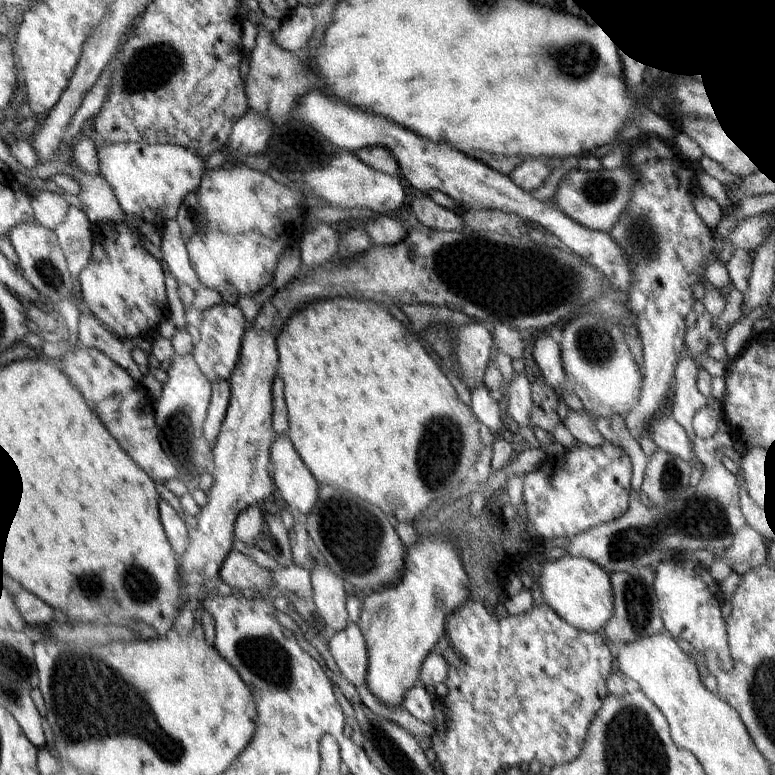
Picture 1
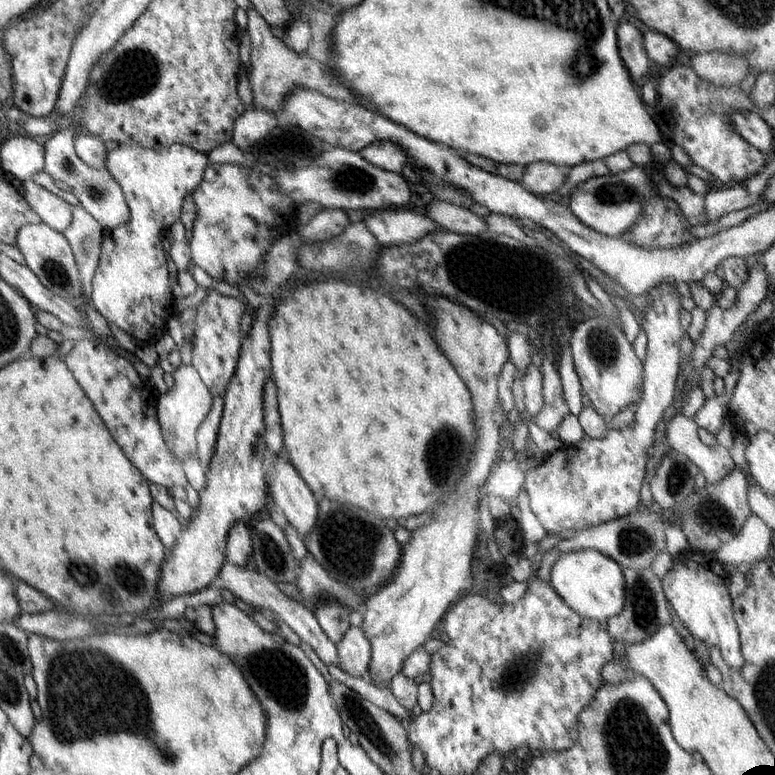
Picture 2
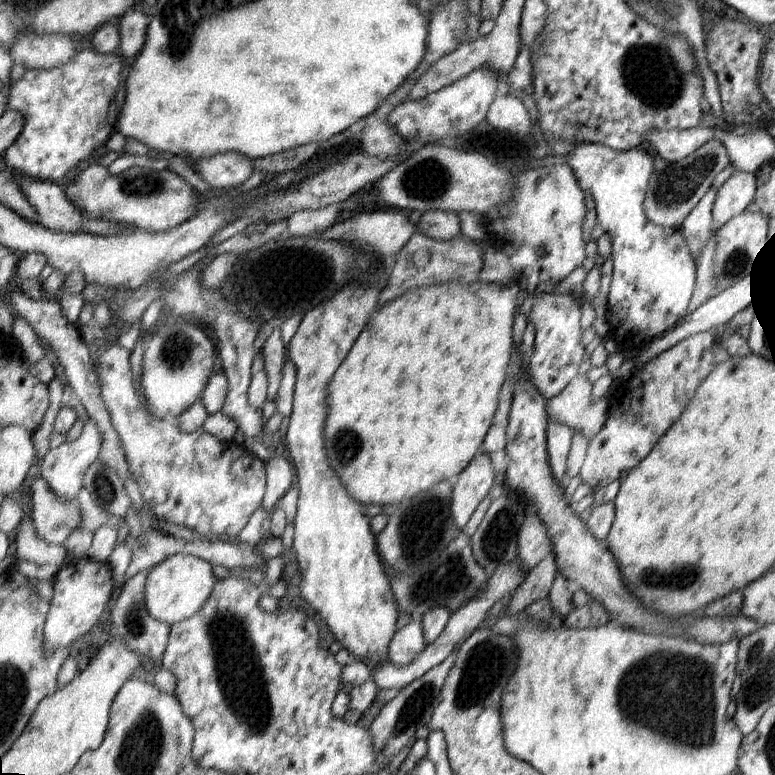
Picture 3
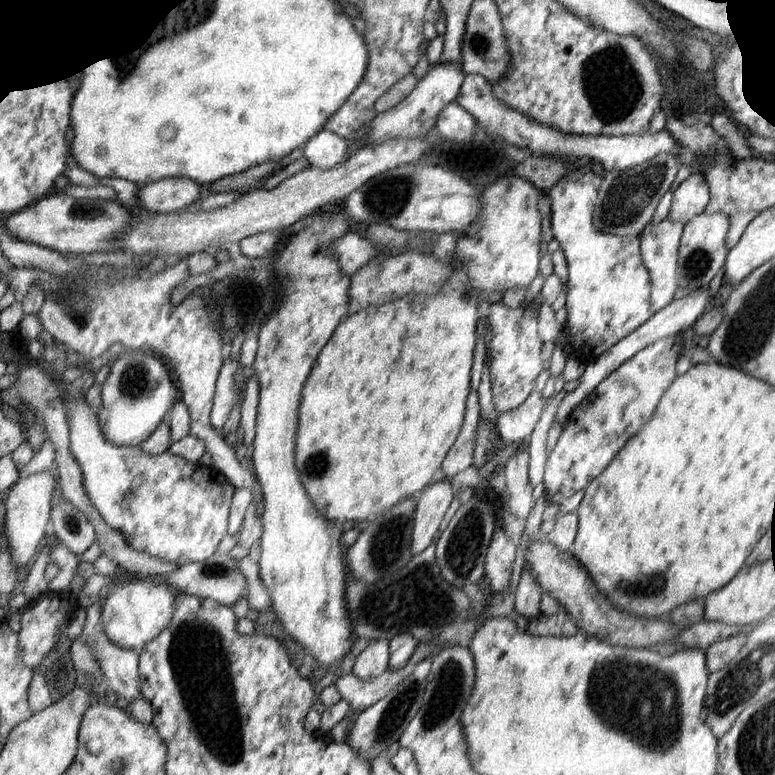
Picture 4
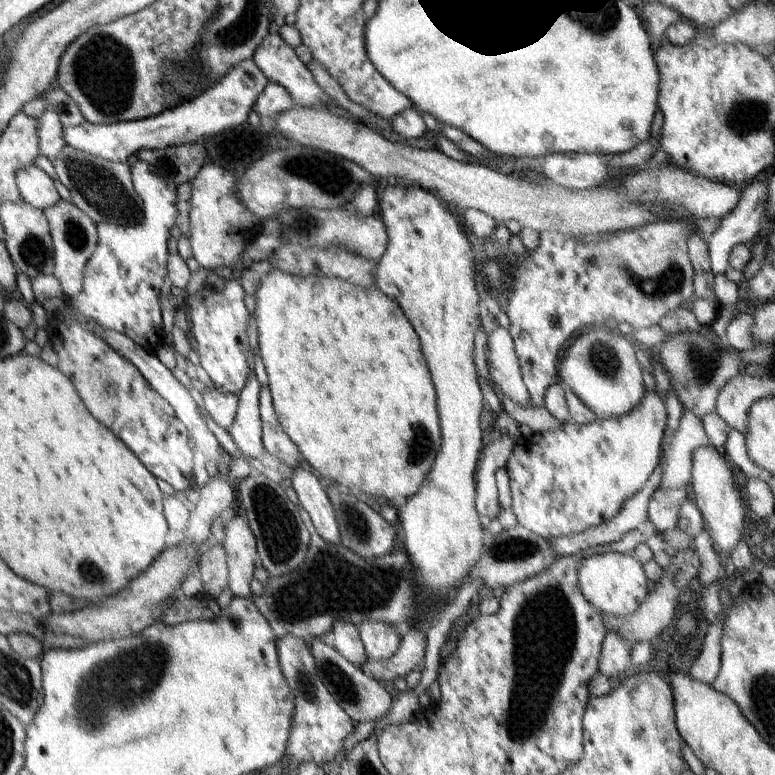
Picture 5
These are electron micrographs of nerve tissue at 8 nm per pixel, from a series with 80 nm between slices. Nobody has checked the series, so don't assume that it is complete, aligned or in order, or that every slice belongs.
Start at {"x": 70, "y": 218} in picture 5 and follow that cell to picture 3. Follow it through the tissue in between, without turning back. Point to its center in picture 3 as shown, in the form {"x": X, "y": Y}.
{"x": 705, "y": 284}

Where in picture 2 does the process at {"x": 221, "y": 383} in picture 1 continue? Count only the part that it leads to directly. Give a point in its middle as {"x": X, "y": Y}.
{"x": 206, "y": 436}

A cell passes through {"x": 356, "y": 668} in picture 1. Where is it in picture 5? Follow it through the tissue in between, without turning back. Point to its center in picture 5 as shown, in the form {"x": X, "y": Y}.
{"x": 381, "y": 642}

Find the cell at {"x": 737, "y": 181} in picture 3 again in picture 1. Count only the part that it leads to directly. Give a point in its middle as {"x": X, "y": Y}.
{"x": 50, "y": 209}

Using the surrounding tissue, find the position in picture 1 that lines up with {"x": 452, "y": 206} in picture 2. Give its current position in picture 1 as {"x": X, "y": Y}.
{"x": 444, "y": 204}

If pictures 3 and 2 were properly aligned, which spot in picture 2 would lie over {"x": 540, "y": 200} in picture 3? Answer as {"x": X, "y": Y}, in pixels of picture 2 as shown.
{"x": 233, "y": 197}

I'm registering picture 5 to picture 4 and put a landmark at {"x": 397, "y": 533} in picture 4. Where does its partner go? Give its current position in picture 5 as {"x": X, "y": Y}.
{"x": 343, "y": 515}

